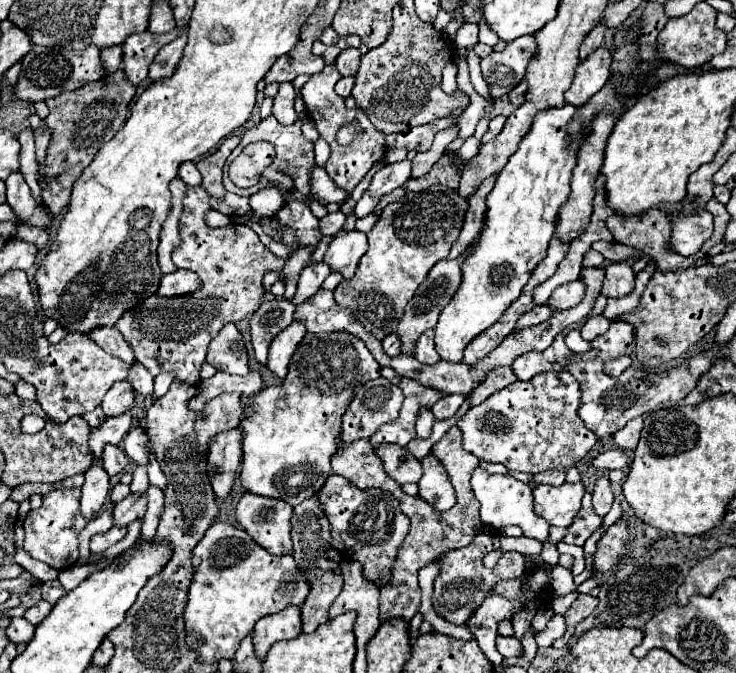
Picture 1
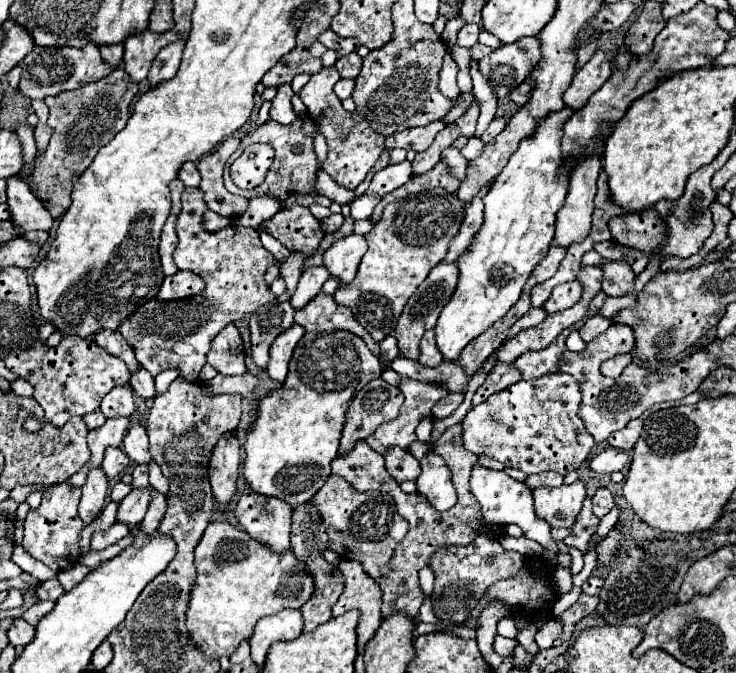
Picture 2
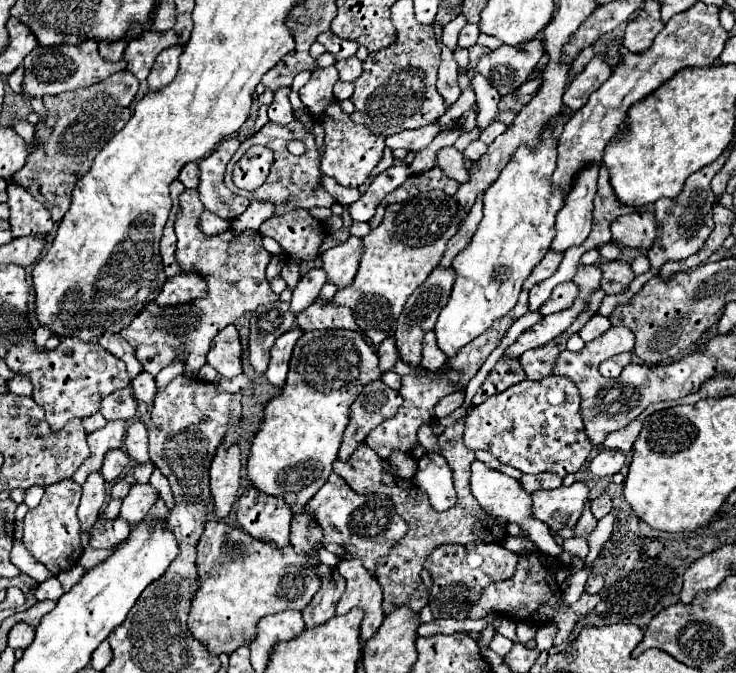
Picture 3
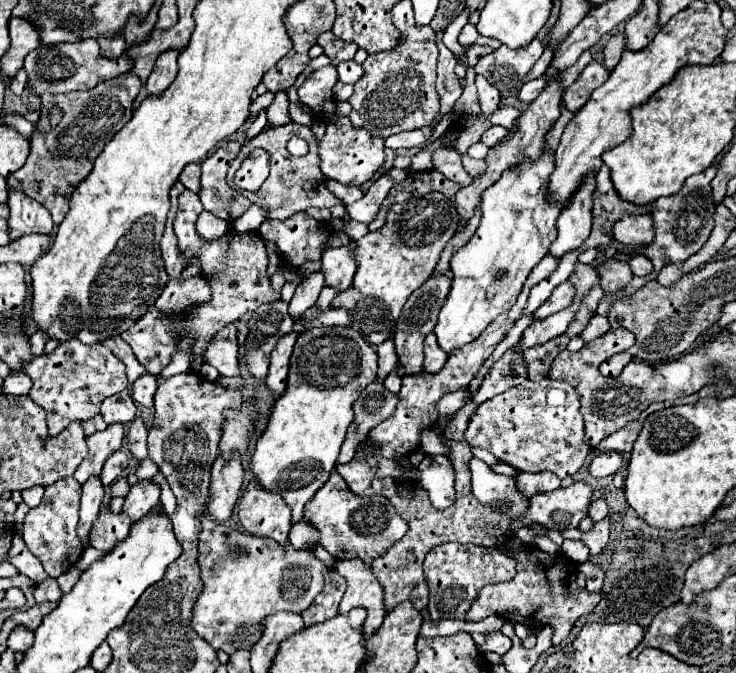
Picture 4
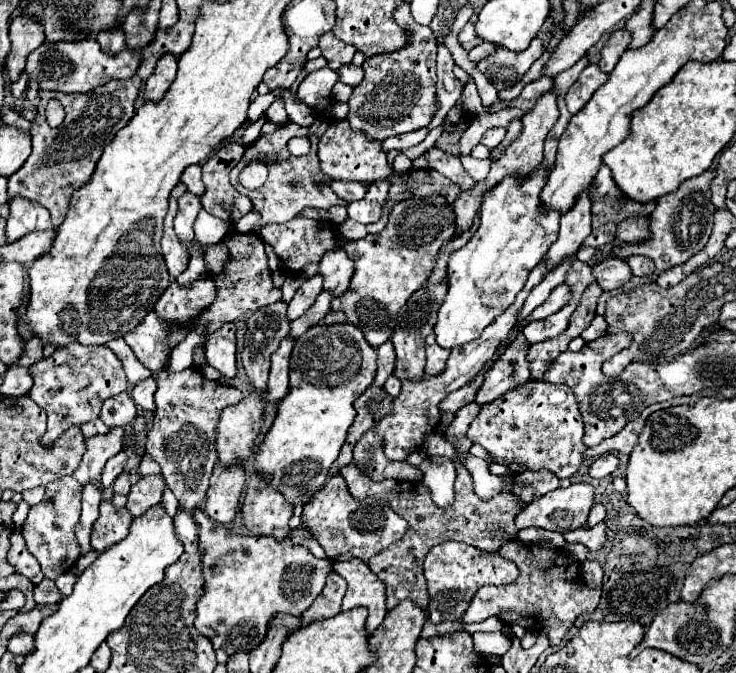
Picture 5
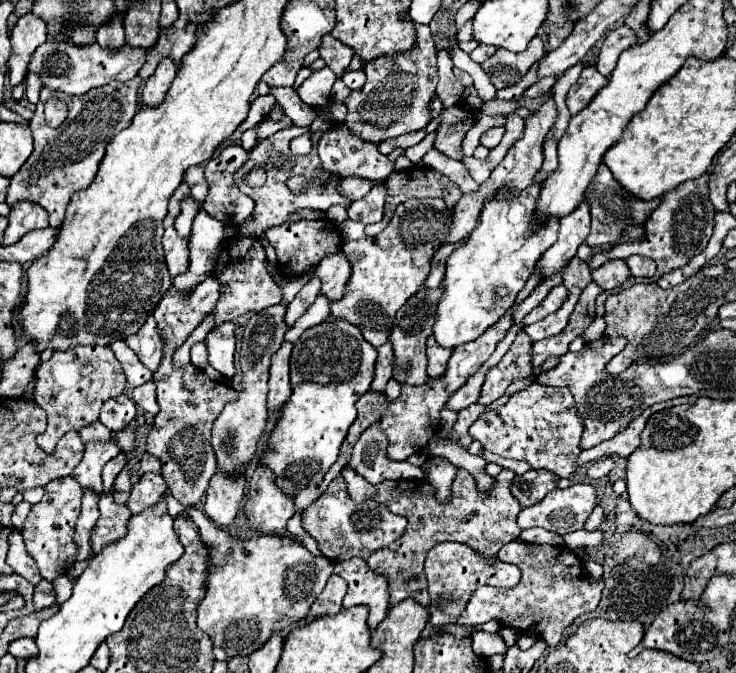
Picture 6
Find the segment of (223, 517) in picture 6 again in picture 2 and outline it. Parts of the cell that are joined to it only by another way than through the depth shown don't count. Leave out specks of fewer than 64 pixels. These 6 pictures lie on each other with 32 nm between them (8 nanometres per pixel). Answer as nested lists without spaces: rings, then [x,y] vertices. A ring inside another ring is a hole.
[[[226,432],[226,436],[216,442],[216,448],[212,448],[208,476],[214,498],[222,508],[226,508],[234,496],[236,480],[240,476],[240,440],[236,432]]]

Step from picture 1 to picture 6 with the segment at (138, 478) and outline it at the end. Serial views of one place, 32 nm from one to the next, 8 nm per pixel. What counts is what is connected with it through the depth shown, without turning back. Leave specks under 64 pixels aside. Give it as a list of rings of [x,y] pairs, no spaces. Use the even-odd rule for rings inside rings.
[[[148,452],[142,456],[140,460],[140,472],[146,474],[146,472],[160,472],[160,464],[158,464],[158,458],[150,456]]]

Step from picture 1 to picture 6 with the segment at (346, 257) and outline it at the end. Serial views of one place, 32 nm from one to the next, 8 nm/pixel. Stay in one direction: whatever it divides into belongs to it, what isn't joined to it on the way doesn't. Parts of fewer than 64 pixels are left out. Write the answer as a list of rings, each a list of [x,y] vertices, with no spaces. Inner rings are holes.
[[[344,252],[328,254],[318,266],[316,276],[322,280],[322,294],[330,300],[340,300],[344,296],[344,288],[348,284],[348,274],[352,274],[352,264],[348,264]]]

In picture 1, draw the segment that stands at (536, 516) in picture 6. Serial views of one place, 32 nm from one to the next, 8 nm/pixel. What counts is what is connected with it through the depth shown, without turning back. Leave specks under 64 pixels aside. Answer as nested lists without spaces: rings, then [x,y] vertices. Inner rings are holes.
[[[582,482],[546,486],[538,484],[534,488],[534,512],[548,520],[552,526],[570,526],[576,512],[580,510],[580,500],[584,496]]]

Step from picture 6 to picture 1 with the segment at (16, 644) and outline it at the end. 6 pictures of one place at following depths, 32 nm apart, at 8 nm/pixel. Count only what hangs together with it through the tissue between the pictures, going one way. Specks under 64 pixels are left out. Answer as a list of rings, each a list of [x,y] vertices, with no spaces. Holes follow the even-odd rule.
[[[22,616],[12,618],[12,620],[10,620],[10,626],[6,628],[6,636],[8,636],[14,644],[30,642],[32,636],[34,636],[34,626],[32,626],[28,620],[24,620]]]

